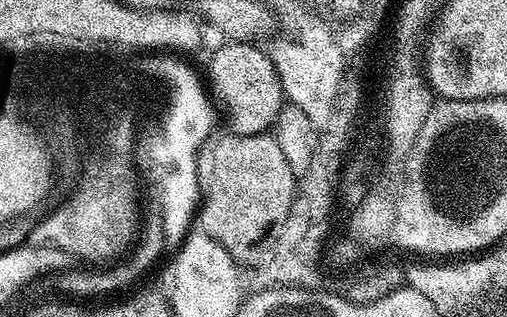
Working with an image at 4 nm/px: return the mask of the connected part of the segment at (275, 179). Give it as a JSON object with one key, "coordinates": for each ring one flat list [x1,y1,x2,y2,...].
{"coordinates":[[225,134,212,152,212,169,206,174,206,187,198,207,198,228,221,244,241,265,256,260,269,251,282,230,291,202,297,193,298,177,290,170,290,162,282,155,275,135,234,136]]}

